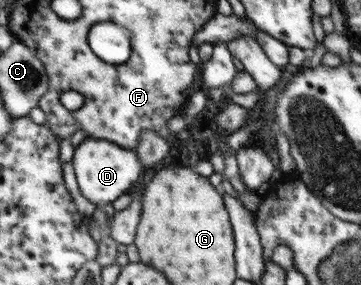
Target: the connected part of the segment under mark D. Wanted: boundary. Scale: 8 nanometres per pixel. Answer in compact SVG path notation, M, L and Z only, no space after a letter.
M86 138L75 147L72 165L82 195L96 206L112 204L140 177L141 156L105 139Z

